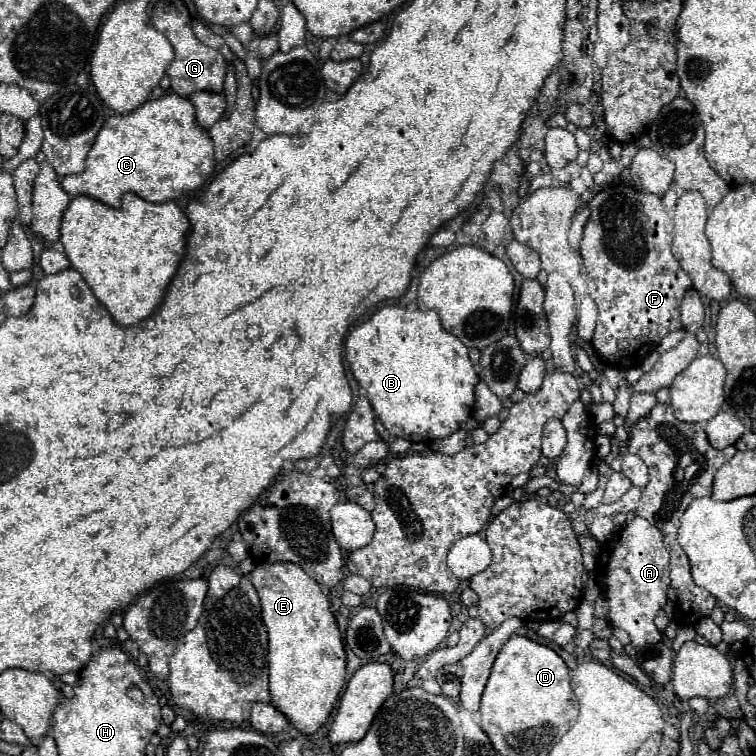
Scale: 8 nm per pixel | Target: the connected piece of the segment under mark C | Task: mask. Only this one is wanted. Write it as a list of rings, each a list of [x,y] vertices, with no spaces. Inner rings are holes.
[[[166,95],[162,99],[146,101],[140,107],[126,111],[126,113],[114,113],[98,131],[92,149],[86,157],[86,167],[80,173],[64,175],[62,187],[68,191],[68,195],[86,195],[102,201],[110,207],[122,207],[122,195],[134,193],[146,201],[172,201],[182,197],[184,193],[190,193],[200,189],[210,178],[214,167],[214,143],[202,131],[194,121],[194,107],[188,103],[188,99],[178,95]]]

